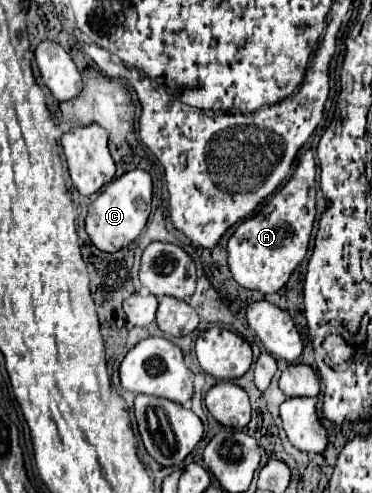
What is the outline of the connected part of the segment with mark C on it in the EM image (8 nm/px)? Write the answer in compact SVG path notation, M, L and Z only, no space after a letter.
M135 169L111 181L99 193L99 197L89 207L89 213L85 219L85 231L89 233L93 245L99 251L115 253L127 247L143 231L149 211L151 211L151 177L147 171Z

